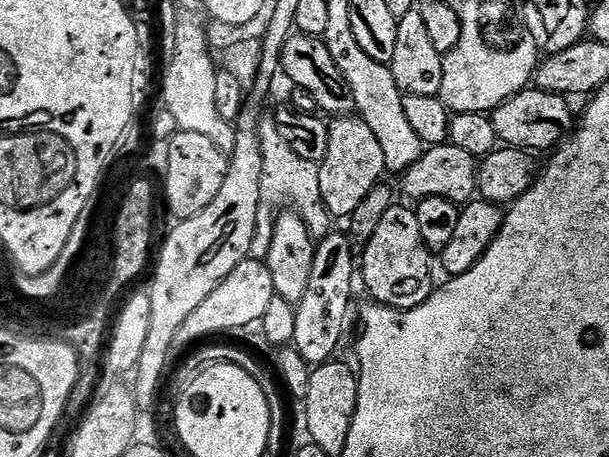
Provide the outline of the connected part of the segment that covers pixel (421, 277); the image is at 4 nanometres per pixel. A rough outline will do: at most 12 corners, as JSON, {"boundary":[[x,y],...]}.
{"boundary":[[394,203],[358,269],[375,304],[431,295],[434,253],[415,208]]}

